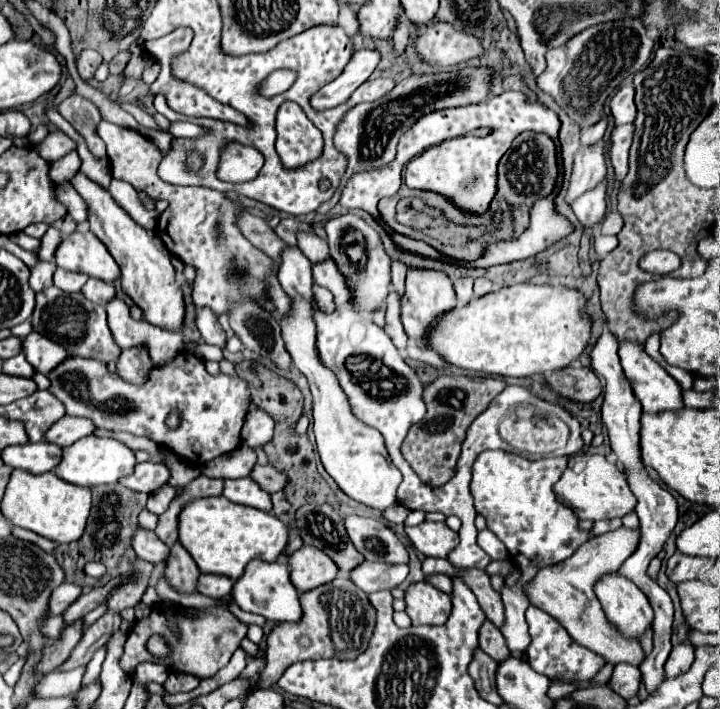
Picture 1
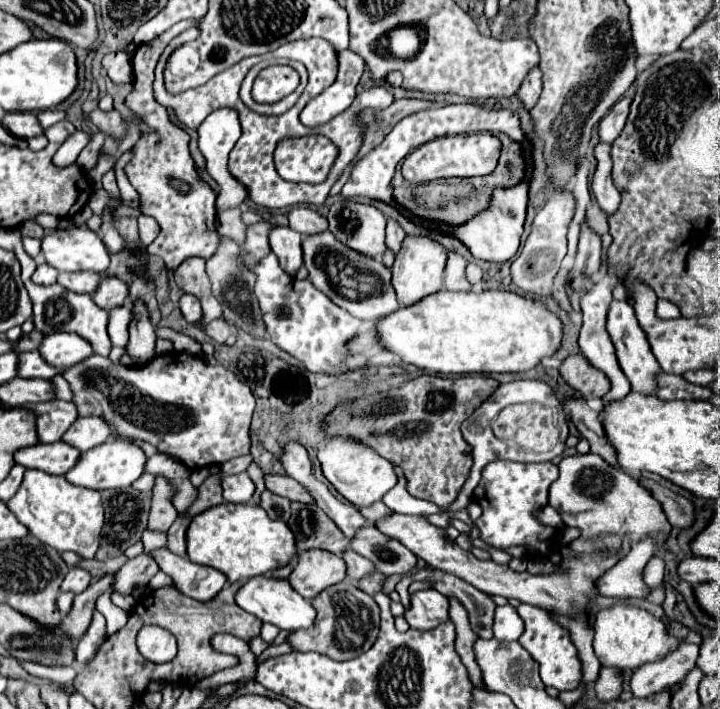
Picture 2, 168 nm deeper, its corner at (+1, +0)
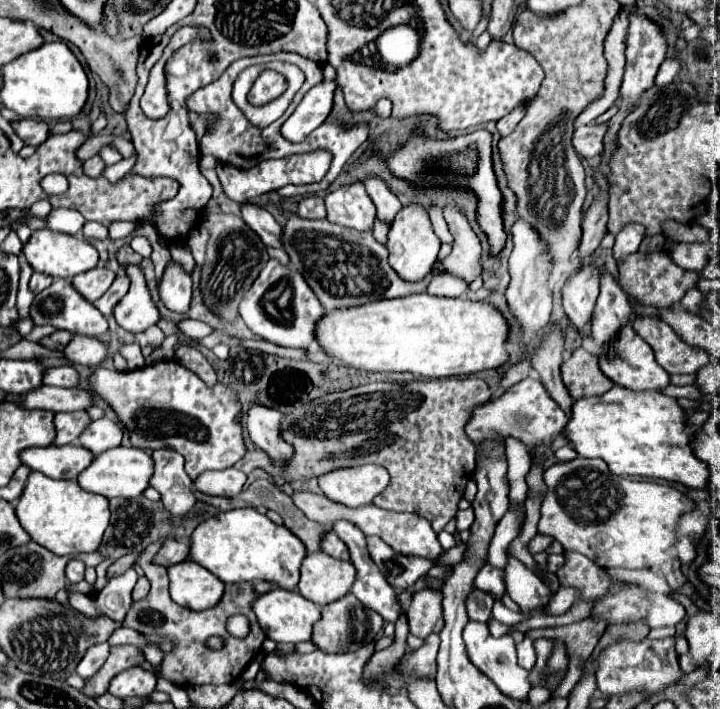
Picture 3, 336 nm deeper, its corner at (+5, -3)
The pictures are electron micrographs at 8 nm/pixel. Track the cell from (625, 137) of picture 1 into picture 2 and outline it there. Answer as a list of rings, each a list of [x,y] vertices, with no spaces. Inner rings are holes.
[[[597,144],[593,150],[593,156],[597,160],[597,168],[593,172],[591,180],[591,194],[595,196],[595,202],[599,208],[611,216],[619,206],[619,192],[613,186],[611,178],[611,158],[609,158],[609,144]]]

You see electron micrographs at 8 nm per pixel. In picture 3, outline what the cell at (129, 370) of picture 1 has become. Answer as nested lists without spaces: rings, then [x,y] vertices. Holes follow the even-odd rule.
[[[123,265],[127,277],[131,279],[131,287],[127,295],[115,307],[115,321],[121,329],[129,333],[141,333],[147,327],[155,325],[159,319],[159,311],[151,301],[143,271],[139,265]]]

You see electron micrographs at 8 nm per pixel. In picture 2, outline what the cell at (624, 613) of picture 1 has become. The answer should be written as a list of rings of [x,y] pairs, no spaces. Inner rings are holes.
[[[617,604],[607,610],[597,612],[593,648],[597,652],[601,666],[617,668],[619,672],[637,670],[643,664],[665,658],[665,654],[673,652],[679,644],[681,644],[681,640],[671,636],[661,620],[657,620],[653,614],[649,614],[641,608],[635,608],[631,604]]]

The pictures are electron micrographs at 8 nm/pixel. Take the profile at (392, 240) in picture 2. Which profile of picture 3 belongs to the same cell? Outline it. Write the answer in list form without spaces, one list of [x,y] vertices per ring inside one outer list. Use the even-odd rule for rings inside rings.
[[[367,179],[367,181],[365,181],[365,189],[367,189],[371,201],[373,201],[375,207],[377,207],[377,219],[391,227],[393,217],[401,211],[399,199],[397,199],[379,179]]]

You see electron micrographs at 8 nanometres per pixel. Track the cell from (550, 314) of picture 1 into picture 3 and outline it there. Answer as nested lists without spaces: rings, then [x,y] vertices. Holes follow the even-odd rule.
[[[417,293],[393,301],[373,301],[357,309],[327,313],[317,325],[317,343],[325,353],[365,371],[409,371],[441,379],[497,369],[509,361],[509,327],[501,311],[487,301]]]

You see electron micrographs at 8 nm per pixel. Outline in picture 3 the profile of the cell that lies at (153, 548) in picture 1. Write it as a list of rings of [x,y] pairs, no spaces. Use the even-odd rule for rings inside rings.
[[[181,561],[167,567],[171,599],[181,607],[205,611],[219,603],[225,585],[205,567],[193,561]]]

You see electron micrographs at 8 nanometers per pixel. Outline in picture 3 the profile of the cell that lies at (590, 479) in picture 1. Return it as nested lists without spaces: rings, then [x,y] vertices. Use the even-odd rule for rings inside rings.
[[[577,457],[567,463],[555,463],[545,471],[547,493],[541,505],[539,533],[555,537],[565,551],[575,551],[599,567],[625,567],[625,569],[659,569],[675,555],[675,527],[683,513],[693,509],[693,503],[671,489],[669,485],[651,481],[633,481],[609,473],[605,461]]]

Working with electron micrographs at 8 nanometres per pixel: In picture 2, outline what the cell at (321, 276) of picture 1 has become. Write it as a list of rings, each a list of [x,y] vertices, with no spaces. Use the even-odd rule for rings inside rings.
[[[329,230],[311,234],[303,240],[303,262],[309,270],[309,280],[313,286],[359,320],[375,322],[399,308],[391,286],[391,270],[379,258],[365,258],[363,254],[349,250],[349,246],[337,242]]]

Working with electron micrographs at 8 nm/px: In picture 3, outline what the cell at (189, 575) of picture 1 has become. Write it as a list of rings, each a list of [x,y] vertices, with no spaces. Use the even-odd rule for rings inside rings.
[[[157,449],[151,459],[155,463],[155,473],[149,485],[161,493],[161,503],[171,517],[185,517],[195,507],[197,499],[183,457],[171,449]]]

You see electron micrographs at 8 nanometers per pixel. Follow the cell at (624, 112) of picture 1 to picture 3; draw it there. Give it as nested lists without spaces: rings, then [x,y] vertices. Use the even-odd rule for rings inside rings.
[[[609,123],[583,125],[573,133],[573,147],[581,157],[587,157],[587,159],[595,157],[603,151],[603,137],[607,131],[609,131]]]

